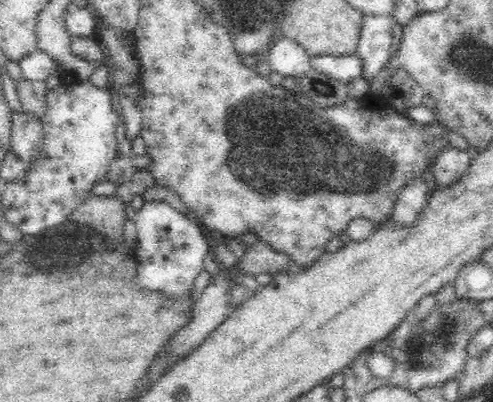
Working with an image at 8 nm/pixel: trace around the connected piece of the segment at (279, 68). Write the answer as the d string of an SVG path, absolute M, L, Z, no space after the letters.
M278 37L270 47L268 63L274 77L304 77L314 71L314 55L286 37Z

